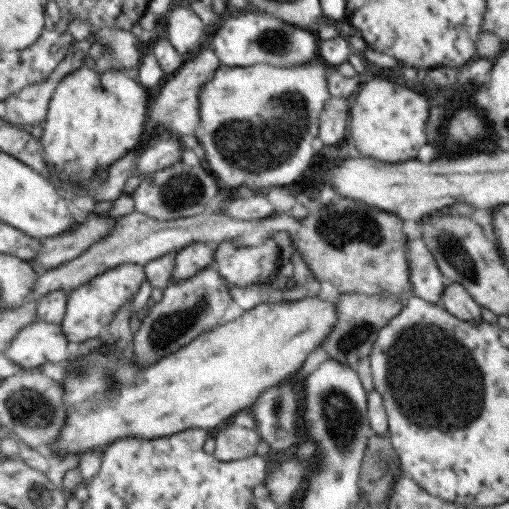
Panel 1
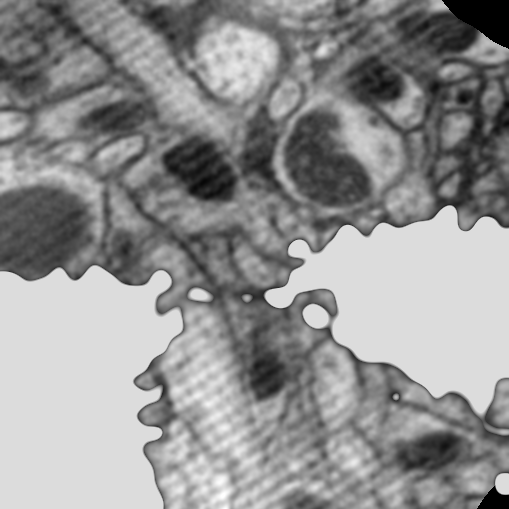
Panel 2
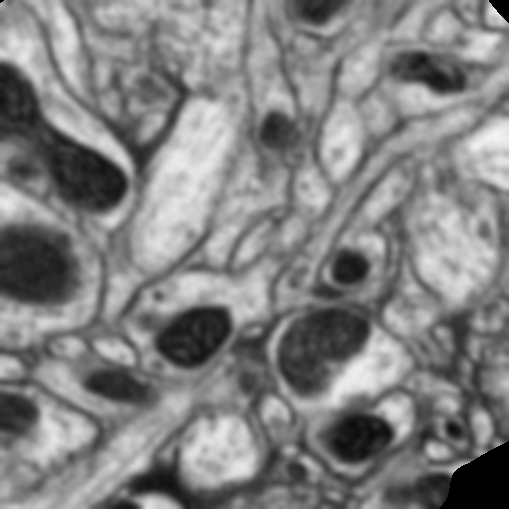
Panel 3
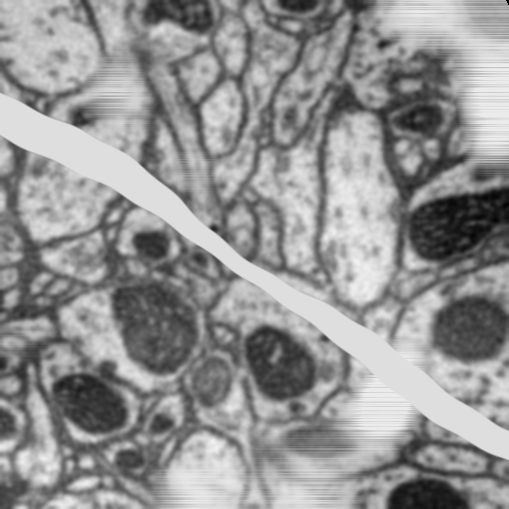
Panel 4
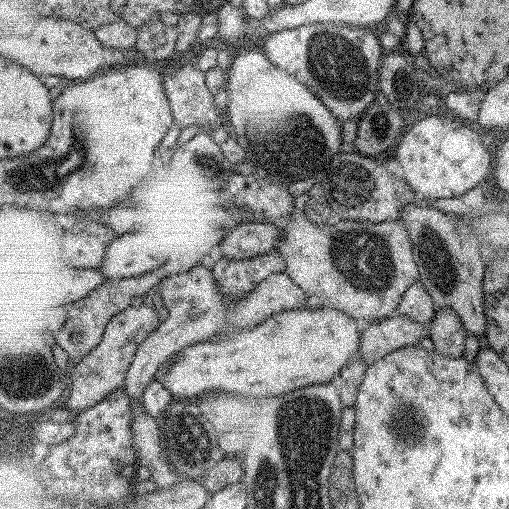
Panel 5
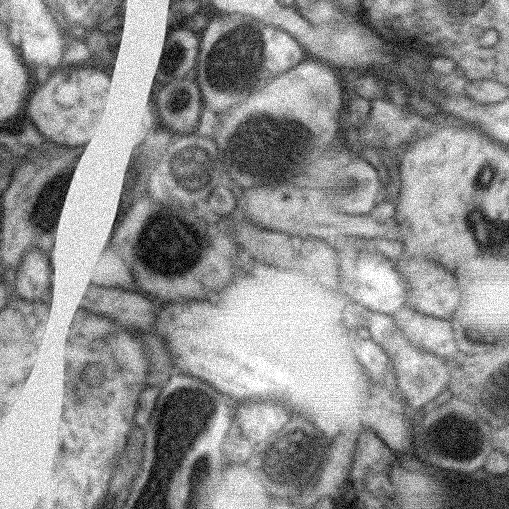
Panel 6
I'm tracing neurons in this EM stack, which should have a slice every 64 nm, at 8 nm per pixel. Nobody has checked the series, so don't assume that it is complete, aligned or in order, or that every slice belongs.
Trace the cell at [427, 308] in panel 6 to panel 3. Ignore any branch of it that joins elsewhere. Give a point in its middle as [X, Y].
[379, 118]

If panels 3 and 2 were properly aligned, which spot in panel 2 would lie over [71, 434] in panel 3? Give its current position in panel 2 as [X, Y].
[83, 62]

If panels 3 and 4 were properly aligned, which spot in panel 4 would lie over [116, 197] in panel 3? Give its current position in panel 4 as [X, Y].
[414, 232]

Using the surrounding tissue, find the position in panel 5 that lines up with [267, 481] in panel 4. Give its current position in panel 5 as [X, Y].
[460, 214]

